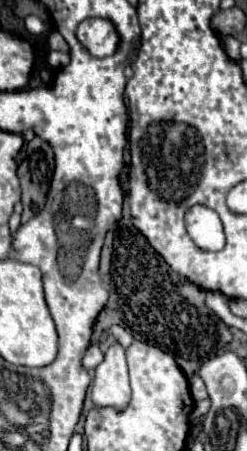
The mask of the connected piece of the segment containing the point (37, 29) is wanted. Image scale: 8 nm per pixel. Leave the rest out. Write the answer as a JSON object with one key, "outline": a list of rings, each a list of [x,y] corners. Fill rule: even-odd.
{"outline":[[[27,16],[27,18],[25,18],[25,28],[27,28],[33,36],[41,36],[43,32],[47,32],[47,24],[45,24],[41,18],[37,18],[37,16]]]}

